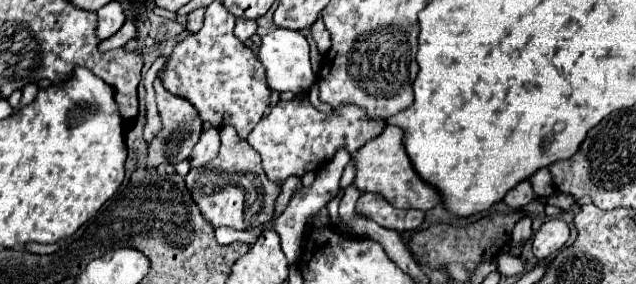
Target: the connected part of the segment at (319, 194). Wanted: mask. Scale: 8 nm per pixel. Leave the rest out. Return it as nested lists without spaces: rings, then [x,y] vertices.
[[[345,148],[338,150],[334,159],[330,161],[330,163],[326,163],[326,167],[322,167],[322,169],[318,171],[316,181],[314,181],[308,189],[302,187],[300,191],[296,191],[296,195],[292,197],[290,205],[286,207],[286,211],[276,219],[276,227],[274,227],[274,229],[276,229],[276,233],[280,235],[282,251],[284,251],[284,255],[286,255],[286,259],[288,259],[290,265],[294,265],[294,263],[300,259],[300,255],[302,255],[302,247],[304,247],[306,233],[308,233],[308,225],[310,225],[312,217],[314,217],[322,207],[326,207],[330,199],[334,199],[334,197],[338,195],[338,181],[340,181],[343,170],[350,159],[351,155]]]

